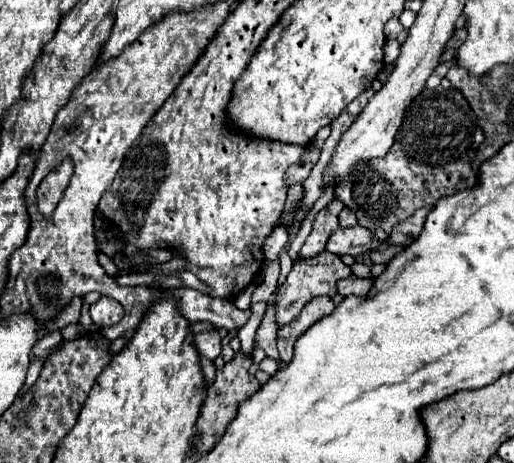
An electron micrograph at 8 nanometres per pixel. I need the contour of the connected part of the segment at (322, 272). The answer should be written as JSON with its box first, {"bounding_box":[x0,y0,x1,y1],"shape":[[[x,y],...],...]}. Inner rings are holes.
{"bounding_box":[274,252,352,328],"shape":[[[320,252],[318,256],[314,258],[308,258],[308,260],[298,260],[292,268],[292,272],[288,274],[286,282],[280,286],[278,294],[276,294],[276,302],[274,302],[274,310],[276,310],[276,324],[282,328],[284,324],[290,324],[300,312],[302,308],[316,296],[336,296],[336,282],[340,278],[346,278],[346,276],[352,276],[352,270],[334,254],[330,252]]]}

